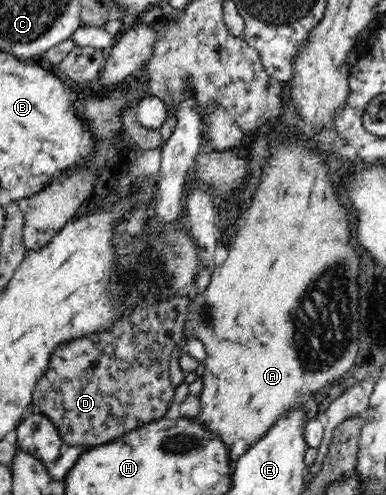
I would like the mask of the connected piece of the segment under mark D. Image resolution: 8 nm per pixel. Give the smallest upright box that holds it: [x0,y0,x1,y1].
[33,295,189,448]

